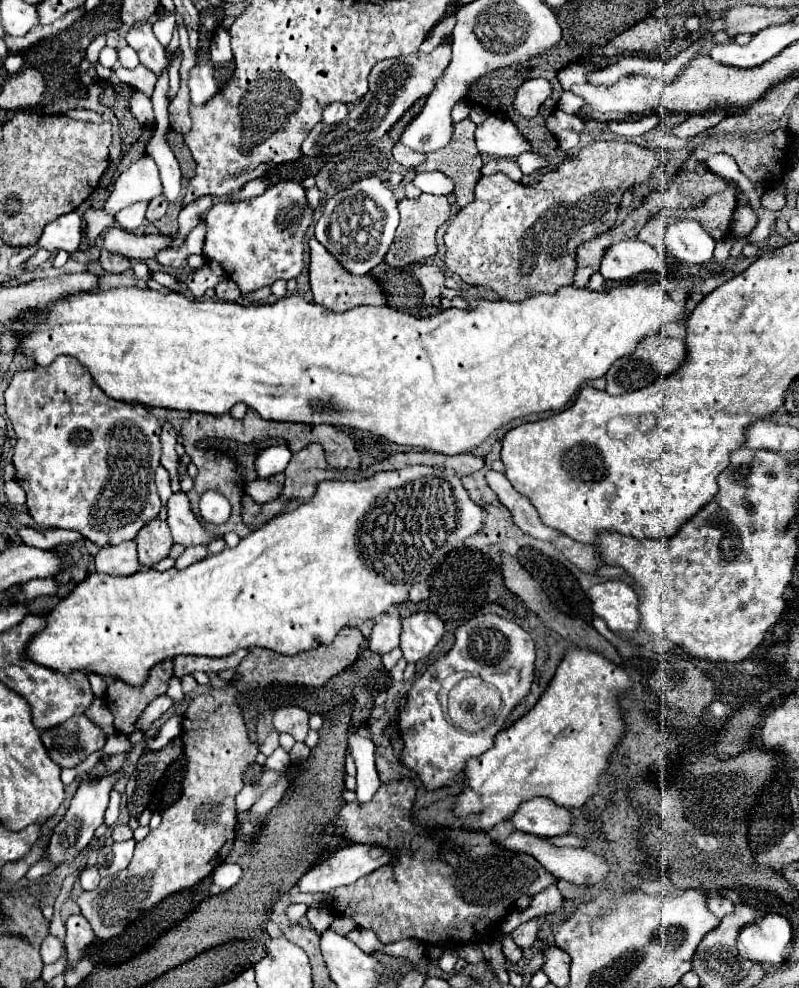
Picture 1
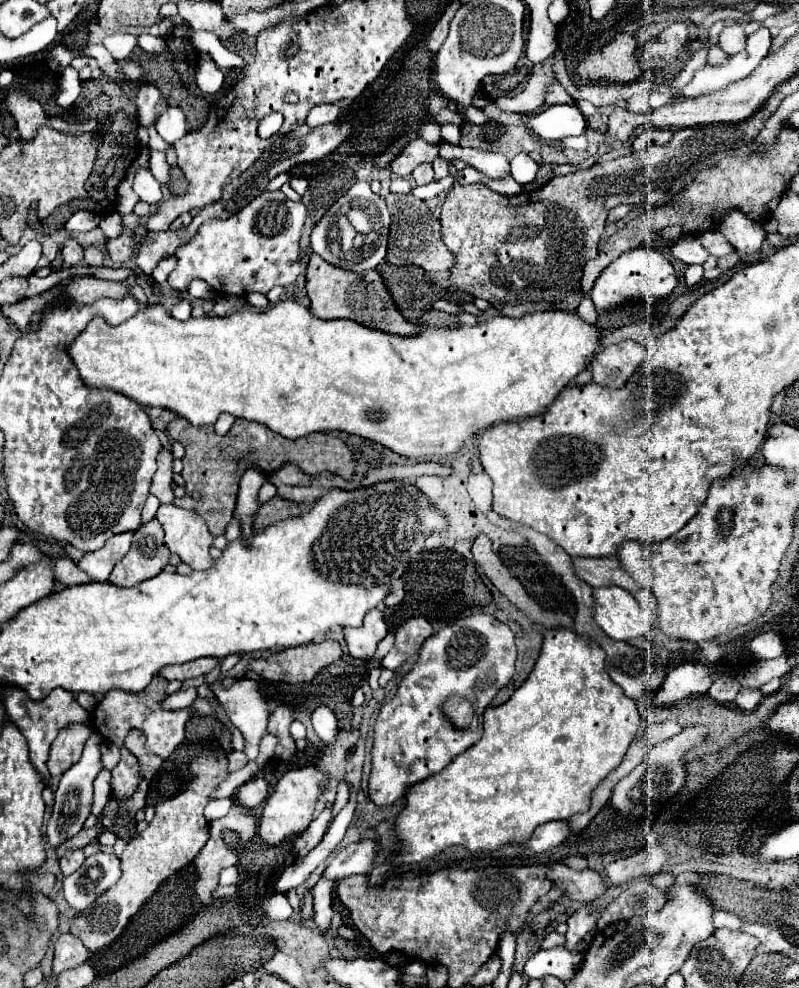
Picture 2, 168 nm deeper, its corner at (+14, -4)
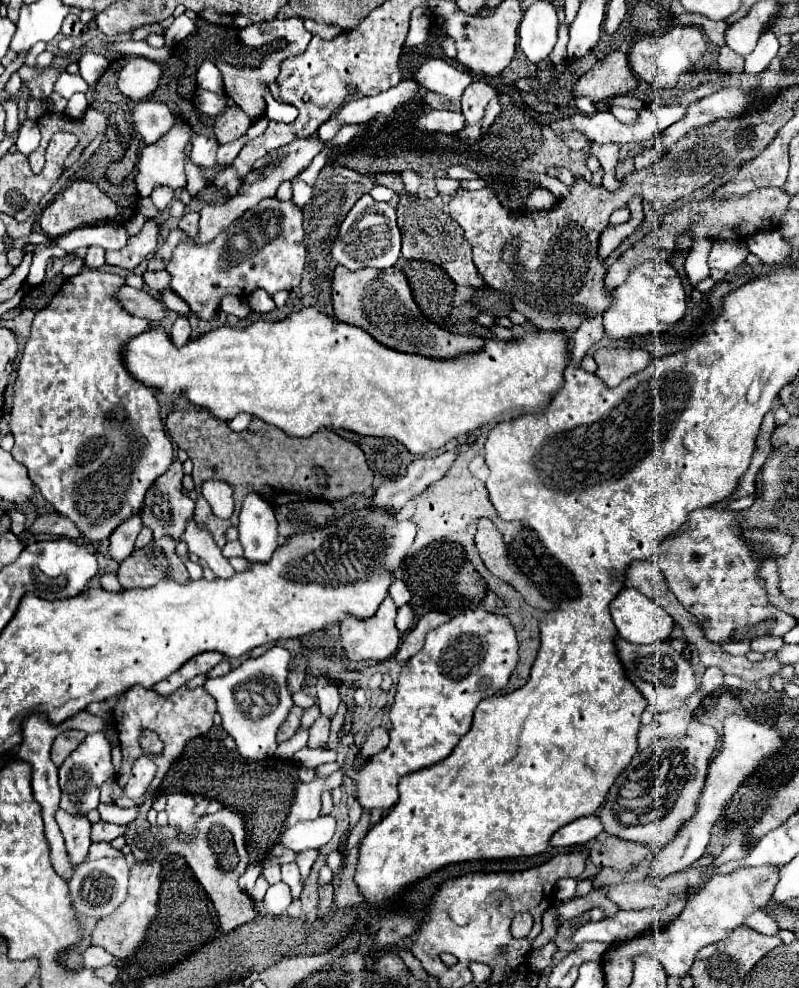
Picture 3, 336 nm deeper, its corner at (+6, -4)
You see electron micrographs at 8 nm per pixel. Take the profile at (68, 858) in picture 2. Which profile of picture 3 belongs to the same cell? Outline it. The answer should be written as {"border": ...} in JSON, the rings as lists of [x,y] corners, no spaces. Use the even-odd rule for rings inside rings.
{"border":[[[59,810],[55,814],[57,824],[63,832],[65,838],[65,846],[69,856],[73,858],[73,862],[81,864],[87,856],[87,850],[91,846],[91,822],[87,820],[87,816],[81,814],[69,814],[65,810]]]}

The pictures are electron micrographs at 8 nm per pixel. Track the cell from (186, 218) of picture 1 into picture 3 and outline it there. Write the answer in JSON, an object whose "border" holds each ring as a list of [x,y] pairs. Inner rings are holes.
{"border":[[[187,212],[181,220],[179,220],[179,228],[189,236],[195,238],[197,230],[199,230],[199,214],[197,212]]]}

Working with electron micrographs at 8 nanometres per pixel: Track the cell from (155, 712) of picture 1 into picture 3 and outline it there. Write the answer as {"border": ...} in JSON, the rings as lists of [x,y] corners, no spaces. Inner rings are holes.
{"border":[[[273,646],[263,652],[259,658],[247,658],[241,666],[231,670],[225,676],[209,678],[203,686],[215,698],[217,712],[221,714],[221,726],[235,740],[241,756],[249,760],[261,760],[273,756],[277,750],[275,734],[285,722],[289,710],[293,708],[291,690],[287,686],[287,676],[291,670],[291,654]]]}

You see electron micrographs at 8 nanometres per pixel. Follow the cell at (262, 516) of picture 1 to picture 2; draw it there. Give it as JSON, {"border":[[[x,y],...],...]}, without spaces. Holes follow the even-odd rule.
{"border":[[[273,496],[269,502],[265,502],[261,508],[259,508],[259,514],[257,518],[253,520],[253,530],[255,532],[261,532],[265,526],[277,522],[277,520],[283,520],[283,518],[291,518],[291,516],[299,516],[301,514],[301,508],[299,504],[293,504],[285,498],[279,498],[279,496]]]}

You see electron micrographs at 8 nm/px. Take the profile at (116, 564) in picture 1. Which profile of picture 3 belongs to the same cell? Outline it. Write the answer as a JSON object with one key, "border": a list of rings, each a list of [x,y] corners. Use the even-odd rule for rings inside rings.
{"border":[[[133,514],[133,518],[127,518],[121,526],[117,526],[117,530],[113,530],[113,534],[109,536],[111,546],[109,546],[109,554],[117,560],[123,562],[131,552],[133,552],[133,544],[137,534],[141,532],[141,518]]]}

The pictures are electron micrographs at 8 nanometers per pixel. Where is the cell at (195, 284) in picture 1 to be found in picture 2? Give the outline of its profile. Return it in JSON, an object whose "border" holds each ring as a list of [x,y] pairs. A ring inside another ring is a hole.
{"border":[[[179,300],[177,306],[173,306],[171,314],[177,318],[177,320],[187,320],[191,316],[191,302],[189,300]]]}

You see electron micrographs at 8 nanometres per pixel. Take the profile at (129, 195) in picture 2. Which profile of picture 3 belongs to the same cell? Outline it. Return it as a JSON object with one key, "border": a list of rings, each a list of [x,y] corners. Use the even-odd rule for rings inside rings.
{"border":[[[175,126],[169,134],[165,134],[157,144],[145,146],[139,158],[139,174],[137,174],[137,192],[139,196],[149,196],[157,186],[169,186],[173,190],[185,186],[185,148],[191,144],[193,130]]]}

